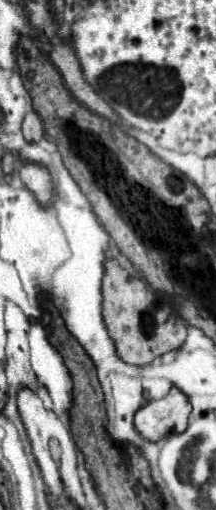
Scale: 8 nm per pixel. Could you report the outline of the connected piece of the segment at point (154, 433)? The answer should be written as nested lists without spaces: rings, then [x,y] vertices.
[[[171,389],[161,401],[149,401],[135,415],[135,429],[147,441],[165,439],[171,433],[183,433],[187,429],[187,417],[191,403],[179,389]]]

